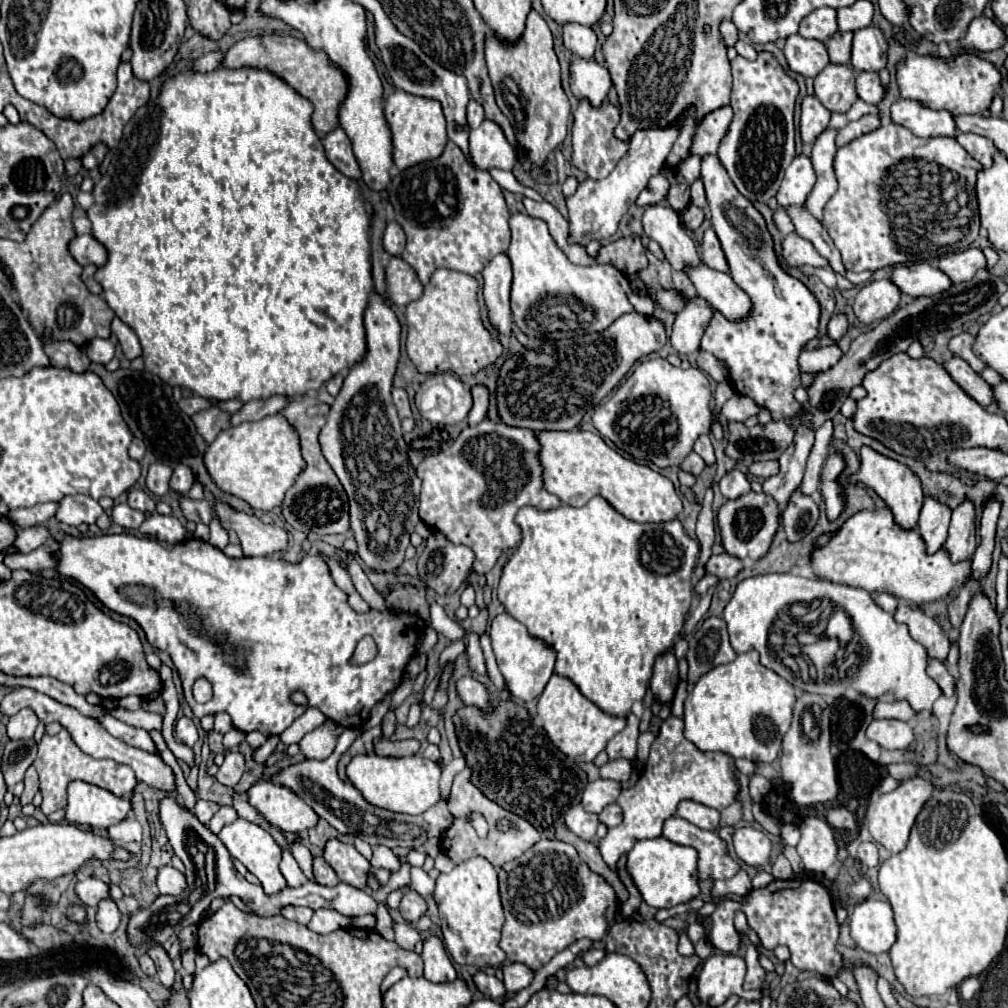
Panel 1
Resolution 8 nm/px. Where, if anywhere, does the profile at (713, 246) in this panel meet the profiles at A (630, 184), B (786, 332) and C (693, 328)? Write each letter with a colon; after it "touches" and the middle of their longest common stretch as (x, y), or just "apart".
A: apart
B: touches (721, 247)
C: apart

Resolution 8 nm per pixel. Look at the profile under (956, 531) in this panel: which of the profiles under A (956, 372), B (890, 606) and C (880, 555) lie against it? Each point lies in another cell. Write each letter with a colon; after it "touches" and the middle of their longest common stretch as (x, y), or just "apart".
A: apart
B: apart
C: touches (951, 558)

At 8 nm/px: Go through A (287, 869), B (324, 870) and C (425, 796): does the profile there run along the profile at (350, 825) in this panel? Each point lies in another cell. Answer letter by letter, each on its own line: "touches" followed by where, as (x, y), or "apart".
A: apart
B: apart
C: touches (389, 809)

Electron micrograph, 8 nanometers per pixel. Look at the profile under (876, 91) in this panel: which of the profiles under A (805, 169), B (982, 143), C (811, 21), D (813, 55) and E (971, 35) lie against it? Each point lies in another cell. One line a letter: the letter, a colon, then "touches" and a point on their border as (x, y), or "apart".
A: apart
B: apart
C: apart
D: apart
E: apart

